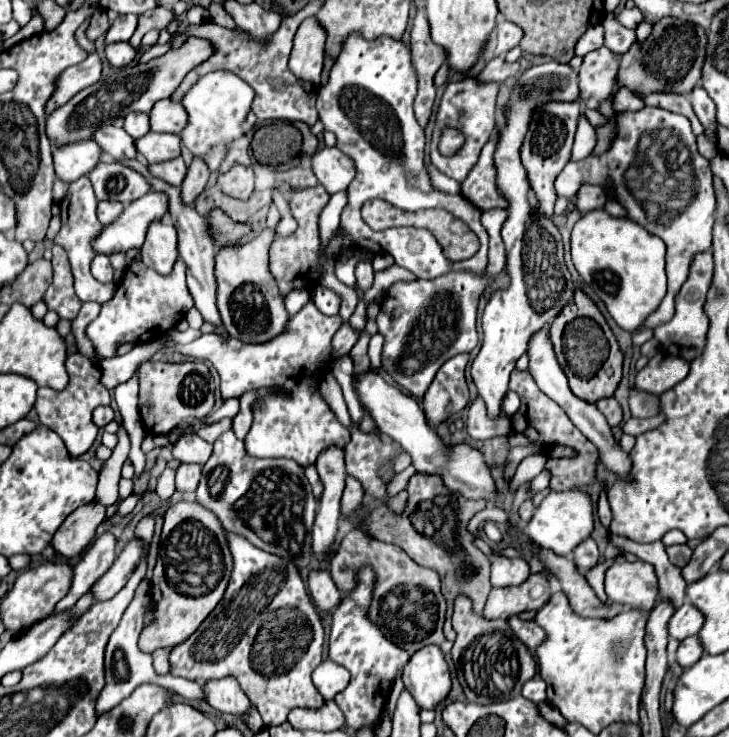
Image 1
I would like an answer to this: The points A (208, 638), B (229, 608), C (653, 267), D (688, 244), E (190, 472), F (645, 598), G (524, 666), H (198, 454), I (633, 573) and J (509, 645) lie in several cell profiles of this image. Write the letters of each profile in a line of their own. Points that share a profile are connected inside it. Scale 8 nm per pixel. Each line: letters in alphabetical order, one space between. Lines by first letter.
A B
C
D
E
F I
G J
H

